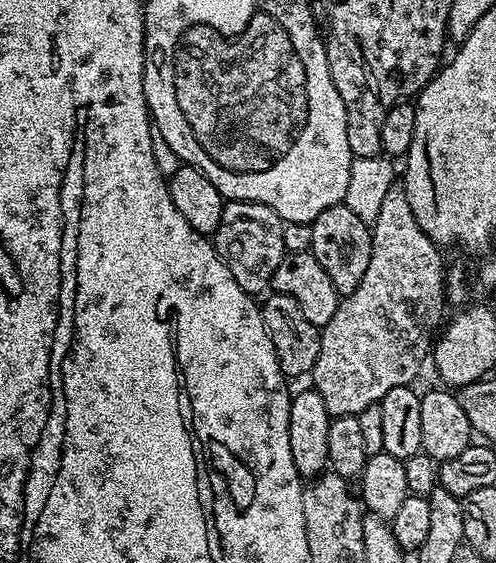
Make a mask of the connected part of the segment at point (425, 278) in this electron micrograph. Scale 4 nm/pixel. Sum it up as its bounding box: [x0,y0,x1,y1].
[309,182,445,418]

